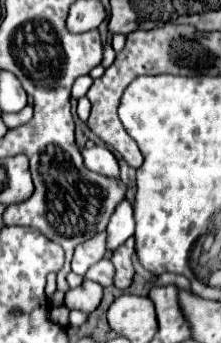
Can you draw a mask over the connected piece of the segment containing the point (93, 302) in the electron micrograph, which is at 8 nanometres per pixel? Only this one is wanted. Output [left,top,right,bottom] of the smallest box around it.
[65,280,103,312]

